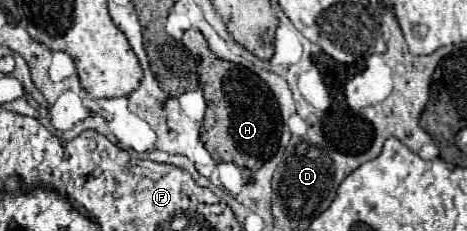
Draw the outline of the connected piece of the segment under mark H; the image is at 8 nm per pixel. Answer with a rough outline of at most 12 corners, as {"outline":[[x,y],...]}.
{"outline":[[206,52],[200,140],[258,170],[282,118],[266,82]]}

